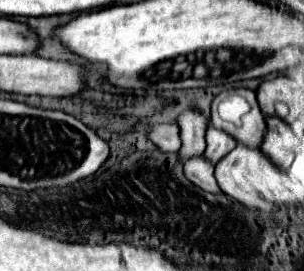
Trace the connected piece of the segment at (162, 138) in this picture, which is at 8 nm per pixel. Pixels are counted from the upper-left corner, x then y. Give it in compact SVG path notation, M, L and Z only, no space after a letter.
M153 125L149 131L149 139L161 149L175 153L181 147L181 137L179 137L179 125Z

